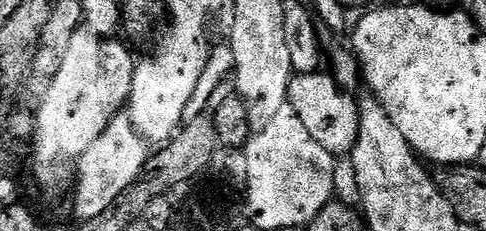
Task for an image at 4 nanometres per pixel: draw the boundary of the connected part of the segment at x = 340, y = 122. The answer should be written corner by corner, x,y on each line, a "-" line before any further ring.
319,70
302,75
290,77
290,95
288,103
292,110
304,122
305,129
336,158
353,153
354,143
358,137
358,105
357,99
353,100
351,93
344,90
334,81
334,77
325,71

